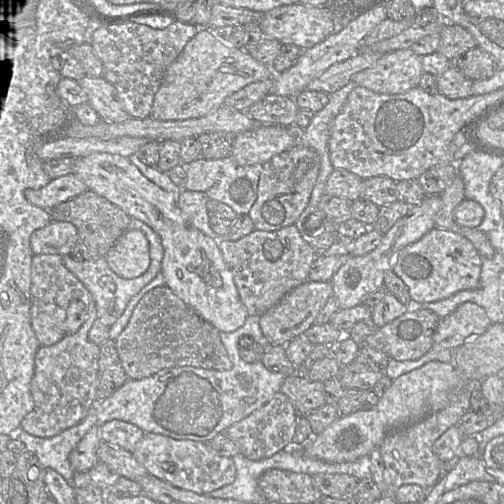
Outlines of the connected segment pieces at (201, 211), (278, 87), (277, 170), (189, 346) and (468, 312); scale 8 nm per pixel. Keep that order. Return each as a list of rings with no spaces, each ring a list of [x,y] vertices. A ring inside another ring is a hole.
[[[182,189],[178,196],[178,207],[188,225],[219,240],[220,237],[212,230],[209,222],[207,201],[208,197],[203,192]]]
[[[381,4],[372,10],[355,16],[355,18],[338,33],[332,33],[323,41],[307,50],[303,50],[301,56],[287,70],[273,74],[273,85],[268,94],[295,98],[304,91],[308,84],[319,77],[332,65],[345,61],[356,55],[362,48],[362,40],[379,23],[387,18],[386,5]]]
[[[301,144],[264,163],[259,176],[257,197],[248,213],[255,229],[276,231],[294,225],[309,205],[320,166],[320,157],[316,151]]]
[[[166,285],[148,291],[135,306],[131,318],[115,340],[121,365],[128,379],[149,377],[163,369],[193,366],[230,370],[232,362],[219,331],[203,320]]]
[[[467,301],[440,320],[433,335],[433,345],[456,350],[471,338],[482,335],[490,324],[486,310]]]

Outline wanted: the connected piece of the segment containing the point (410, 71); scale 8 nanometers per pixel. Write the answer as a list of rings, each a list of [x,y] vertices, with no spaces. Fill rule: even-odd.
[[[410,48],[387,53],[374,66],[354,74],[350,81],[355,84],[355,87],[361,86],[378,94],[394,95],[407,92],[418,87],[424,73],[421,57]]]

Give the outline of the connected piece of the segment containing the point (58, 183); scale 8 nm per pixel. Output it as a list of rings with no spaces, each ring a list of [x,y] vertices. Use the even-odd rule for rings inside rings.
[[[74,173],[63,175],[56,179],[50,180],[44,187],[40,189],[26,190],[26,200],[44,210],[53,207],[74,198],[84,191],[87,186]]]

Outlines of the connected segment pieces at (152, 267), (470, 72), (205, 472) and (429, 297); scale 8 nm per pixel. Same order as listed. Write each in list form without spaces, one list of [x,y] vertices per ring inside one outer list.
[[[135,218],[130,219],[127,229],[140,230],[144,233],[149,243],[149,268],[144,274],[137,278],[125,279],[119,277],[110,269],[105,257],[100,257],[91,261],[77,261],[70,254],[63,257],[67,269],[69,269],[91,293],[96,304],[97,319],[107,327],[111,327],[117,321],[117,319],[123,314],[131,298],[140,292],[161,271],[164,250],[160,236],[150,226]]]
[[[479,46],[459,56],[454,66],[472,81],[488,79],[498,69],[493,57]]]
[[[144,433],[132,453],[135,459],[146,468],[149,475],[197,494],[207,494],[228,485],[236,476],[232,457],[218,454],[205,442],[176,440],[161,434]]]
[[[435,226],[419,241],[401,249],[395,258],[394,273],[406,284],[411,300],[429,303],[446,299],[480,283],[481,256],[467,238]]]

